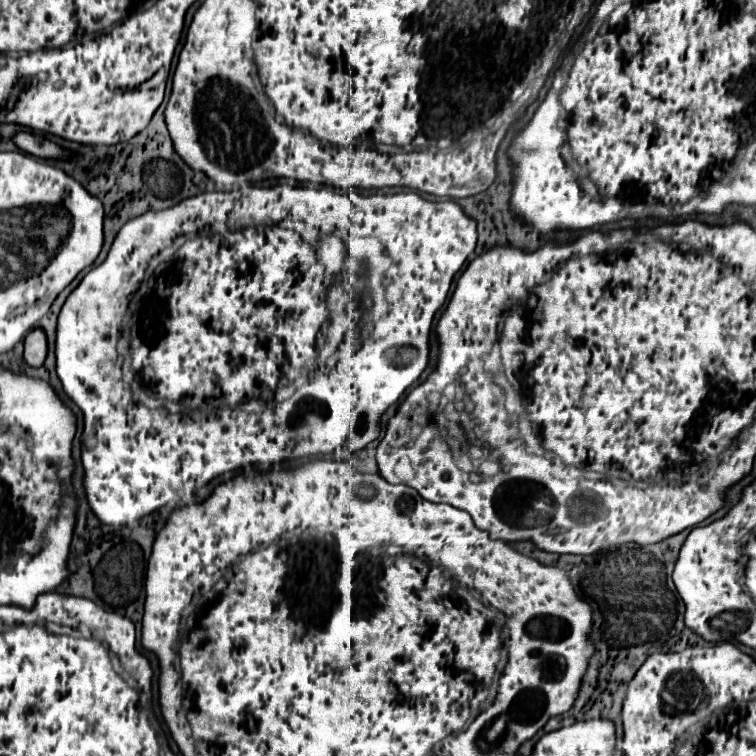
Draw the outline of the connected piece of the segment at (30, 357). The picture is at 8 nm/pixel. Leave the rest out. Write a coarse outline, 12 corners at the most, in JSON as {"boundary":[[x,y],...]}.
{"boundary":[[40,328],[24,340],[24,360],[40,368],[46,360],[46,336]]}

